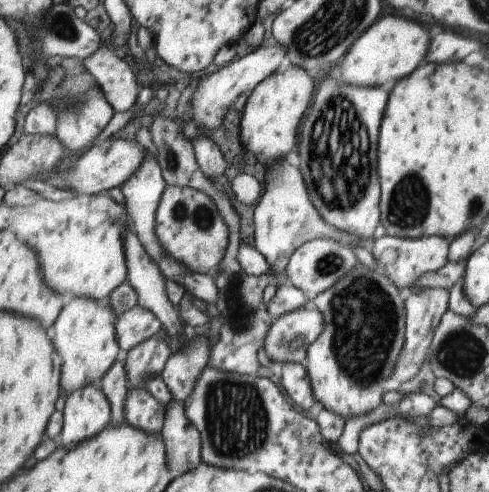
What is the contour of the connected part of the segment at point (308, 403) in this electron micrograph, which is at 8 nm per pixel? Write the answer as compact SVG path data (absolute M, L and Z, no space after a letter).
M285 362L281 365L281 369L281 383L292 401L304 410L316 407L319 401L309 385L311 380L306 364Z

